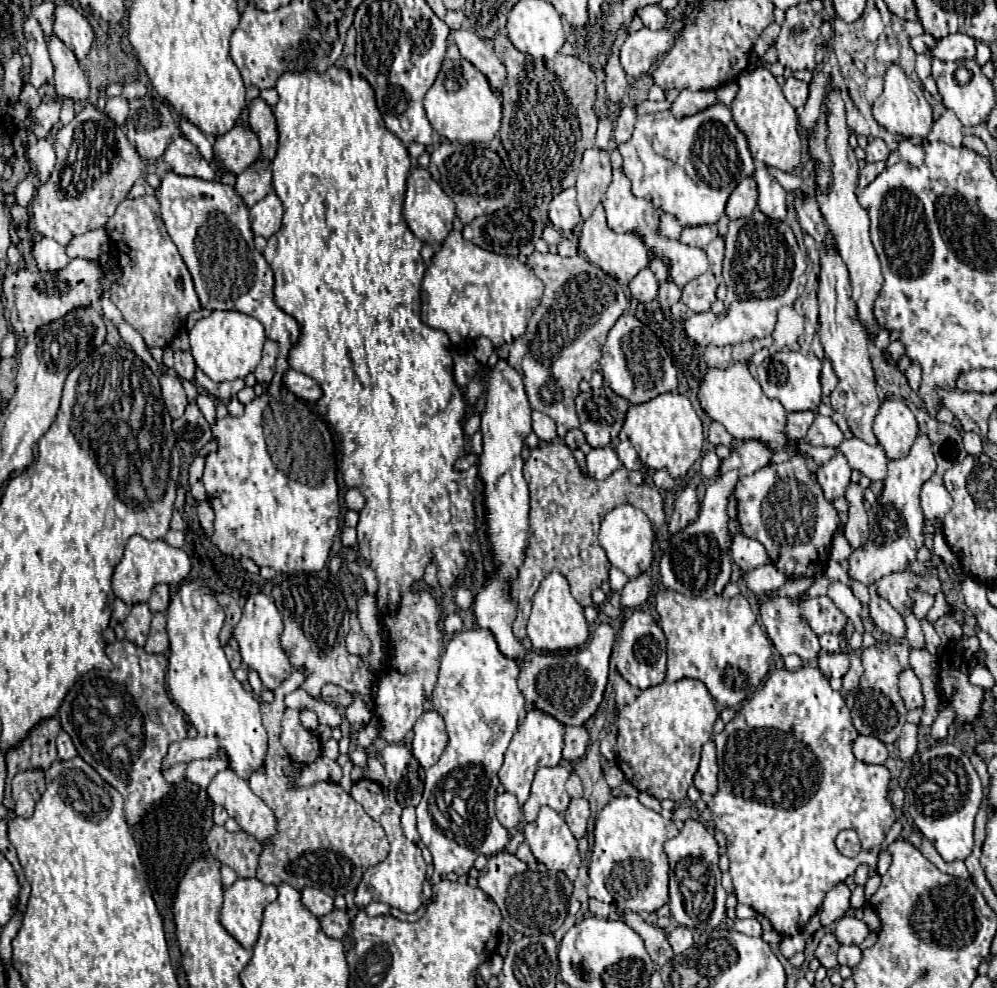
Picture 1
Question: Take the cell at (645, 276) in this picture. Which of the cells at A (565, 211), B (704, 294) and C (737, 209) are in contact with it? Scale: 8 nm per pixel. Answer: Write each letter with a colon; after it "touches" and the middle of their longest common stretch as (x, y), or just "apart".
A: apart
B: apart
C: apart

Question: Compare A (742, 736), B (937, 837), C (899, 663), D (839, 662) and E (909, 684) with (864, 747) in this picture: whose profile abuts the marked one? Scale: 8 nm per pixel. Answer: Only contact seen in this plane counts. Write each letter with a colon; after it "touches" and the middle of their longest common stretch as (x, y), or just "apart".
A: touches (858, 759)
B: apart
C: touches (876, 737)
D: apart
E: apart

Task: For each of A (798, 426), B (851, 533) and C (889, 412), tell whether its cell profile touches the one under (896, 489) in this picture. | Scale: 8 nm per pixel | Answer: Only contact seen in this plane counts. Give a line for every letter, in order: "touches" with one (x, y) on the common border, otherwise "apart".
A: apart
B: touches (868, 534)
C: touches (909, 449)

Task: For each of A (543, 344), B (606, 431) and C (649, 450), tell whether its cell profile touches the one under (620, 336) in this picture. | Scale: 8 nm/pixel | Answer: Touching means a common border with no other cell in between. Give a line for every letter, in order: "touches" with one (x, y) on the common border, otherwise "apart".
A: touches (606, 340)
B: touches (616, 394)
C: touches (652, 398)

